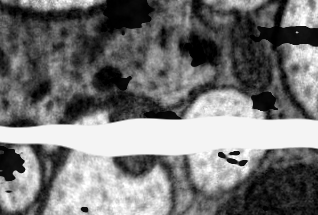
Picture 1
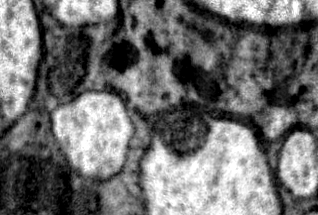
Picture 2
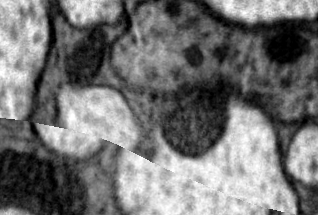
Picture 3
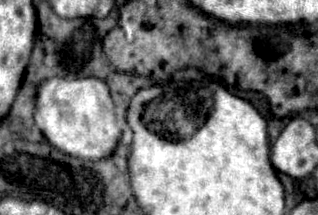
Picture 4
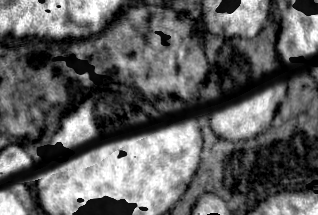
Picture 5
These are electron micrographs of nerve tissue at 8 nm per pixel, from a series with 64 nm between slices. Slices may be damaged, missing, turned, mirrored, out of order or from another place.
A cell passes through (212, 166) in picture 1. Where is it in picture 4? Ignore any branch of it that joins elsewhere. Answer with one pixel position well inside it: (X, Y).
(76, 117)

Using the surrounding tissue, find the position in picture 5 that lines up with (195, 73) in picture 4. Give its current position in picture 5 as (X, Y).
(111, 90)

